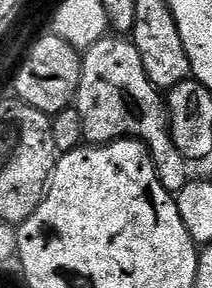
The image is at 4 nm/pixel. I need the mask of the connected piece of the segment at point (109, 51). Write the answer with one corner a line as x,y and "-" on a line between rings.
108,35
86,49
81,60
81,79
73,107
81,115
81,123
85,123
84,142
92,145
128,139
143,142
155,161
161,187
172,195
180,193
189,180
189,162
173,143
164,94
145,75
141,51
137,51
134,40
123,35

